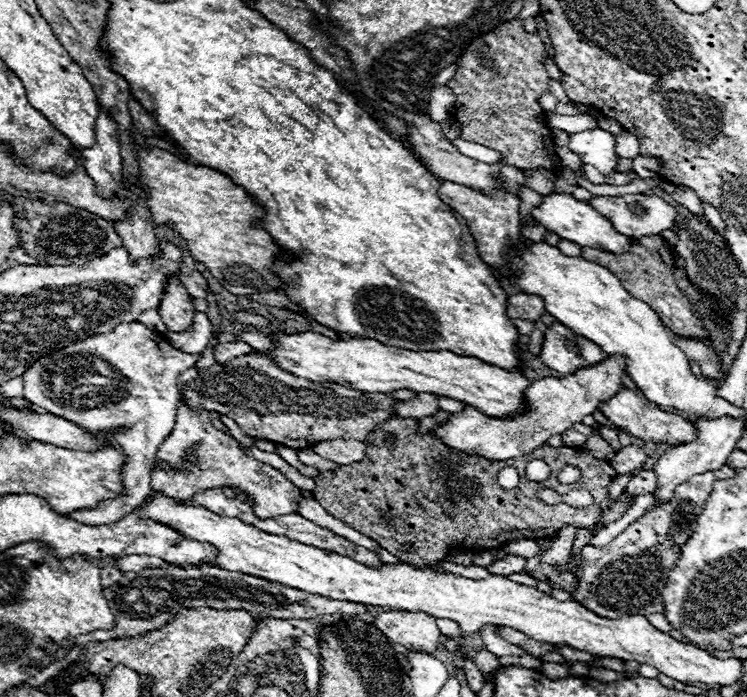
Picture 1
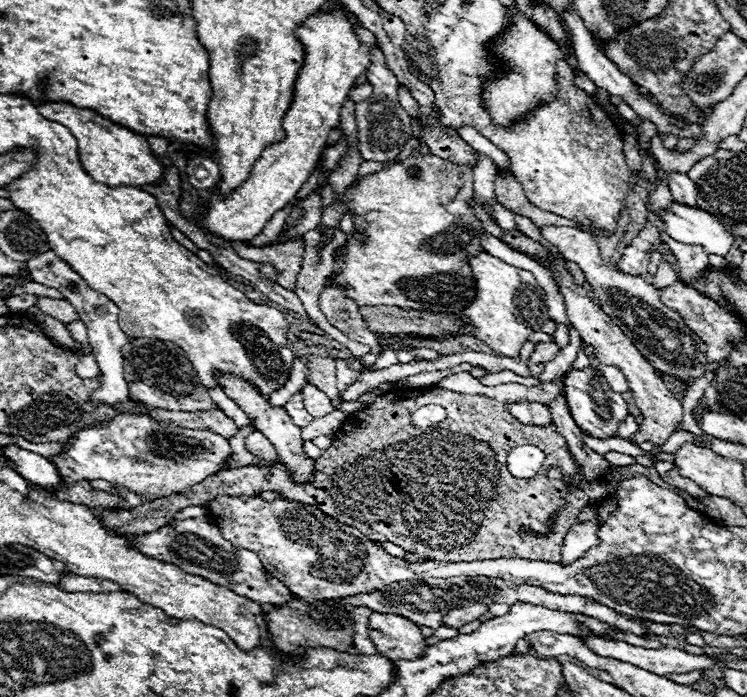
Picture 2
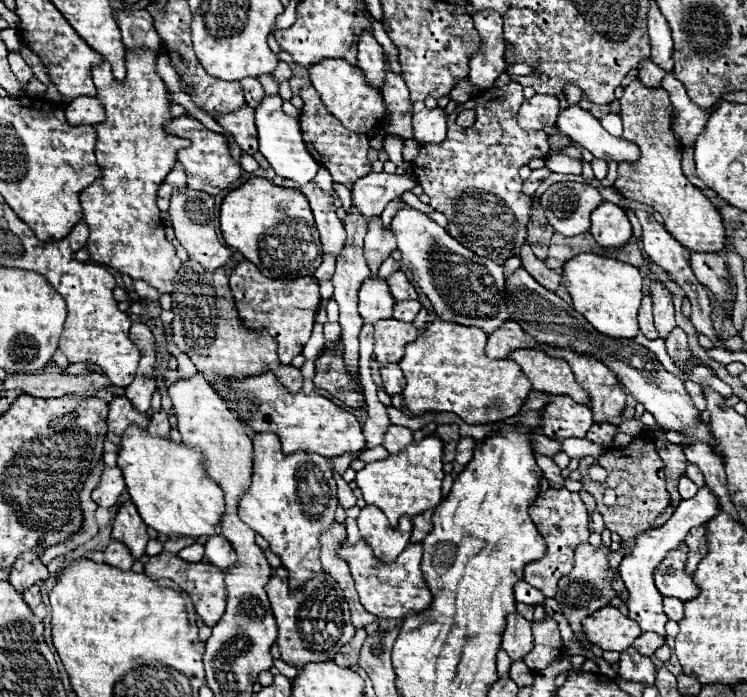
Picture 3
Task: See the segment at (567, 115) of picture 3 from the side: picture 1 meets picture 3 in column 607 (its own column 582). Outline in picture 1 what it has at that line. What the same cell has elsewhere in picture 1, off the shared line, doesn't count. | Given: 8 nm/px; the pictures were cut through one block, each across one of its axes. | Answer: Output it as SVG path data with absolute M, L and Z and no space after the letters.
M592 128L584 132L568 134L568 148L580 156L584 164L592 164L598 172L616 172L616 140L602 128Z

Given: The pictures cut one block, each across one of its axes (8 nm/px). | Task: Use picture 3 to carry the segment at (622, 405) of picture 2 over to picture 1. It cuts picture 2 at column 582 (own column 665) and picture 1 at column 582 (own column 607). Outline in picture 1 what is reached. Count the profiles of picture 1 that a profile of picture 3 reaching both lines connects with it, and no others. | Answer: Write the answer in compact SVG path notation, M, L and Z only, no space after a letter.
M554 322L544 332L540 360L562 376L572 374L576 368L596 364L604 358L606 354L594 342L582 338L580 334L562 326L560 322Z

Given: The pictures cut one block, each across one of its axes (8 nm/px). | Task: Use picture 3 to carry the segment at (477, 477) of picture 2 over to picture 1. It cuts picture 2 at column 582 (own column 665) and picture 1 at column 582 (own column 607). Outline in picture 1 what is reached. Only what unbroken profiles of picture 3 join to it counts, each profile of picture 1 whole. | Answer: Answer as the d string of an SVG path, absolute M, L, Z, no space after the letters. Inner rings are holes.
M394 416L390 418L390 422L384 422L382 426L378 426L378 430L374 430L374 434L370 434L368 444L366 444L366 458L358 464L350 464L350 466L340 466L338 470L334 470L332 474L322 474L316 476L316 488L314 488L314 496L320 502L320 506L334 518L338 518L340 522L344 522L346 526L358 530L360 534L376 540L382 548L386 548L390 554L394 554L396 558L410 562L410 564L422 564L422 566L432 566L436 564L440 558L448 556L450 550L460 548L460 550L492 550L492 548L500 548L502 544L508 544L512 540L536 540L536 538L550 538L554 536L562 526L566 524L574 524L578 528L586 528L592 526L596 522L596 518L600 516L600 512L604 508L610 508L606 504L606 492L610 482L616 478L614 468L608 462L600 462L596 458L592 458L590 454L586 454L580 448L552 448L542 444L538 450L522 456L522 458L512 458L512 460L486 460L482 456L472 456L466 452L458 452L458 450L450 450L446 448L440 440L436 440L432 434L424 432L418 434L416 432L416 422L414 418L400 418ZM384 434L392 434L394 436L394 444L392 448L378 448L378 440L384 438ZM534 458L544 460L552 470L550 470L550 478L544 482L530 482L526 478L526 464ZM564 464L574 464L584 472L582 482L578 484L560 484L558 482L558 472L562 470ZM506 466L514 466L520 474L520 482L516 488L506 490L500 484L496 484L498 480L498 472ZM538 488L552 488L560 494L568 494L570 490L588 490L594 498L592 506L584 506L584 508L574 508L570 504L554 504L548 506L540 500L536 500L536 490ZM378 512L390 512L394 516L394 528L386 528L384 524L380 524L378 520ZM404 542L414 542L418 546L418 550L414 554L402 552L398 544Z

